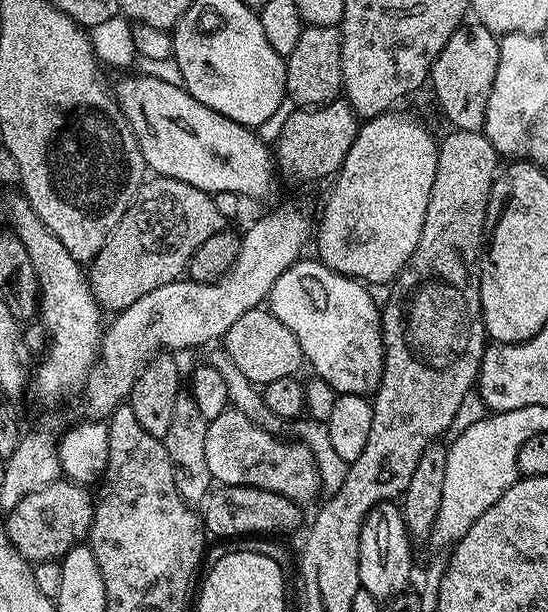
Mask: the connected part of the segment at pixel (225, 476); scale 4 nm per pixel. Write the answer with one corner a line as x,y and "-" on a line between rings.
227,409
220,417
209,420
204,437
204,461
208,461
208,473
218,485
254,486
282,494
299,505
320,495
318,466
314,455
305,443
293,438
281,439
281,434
265,431
256,425
243,411

